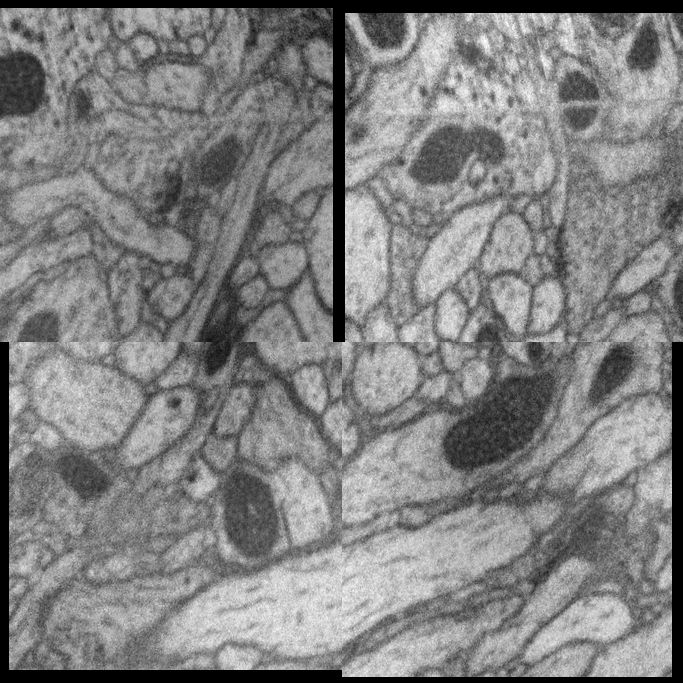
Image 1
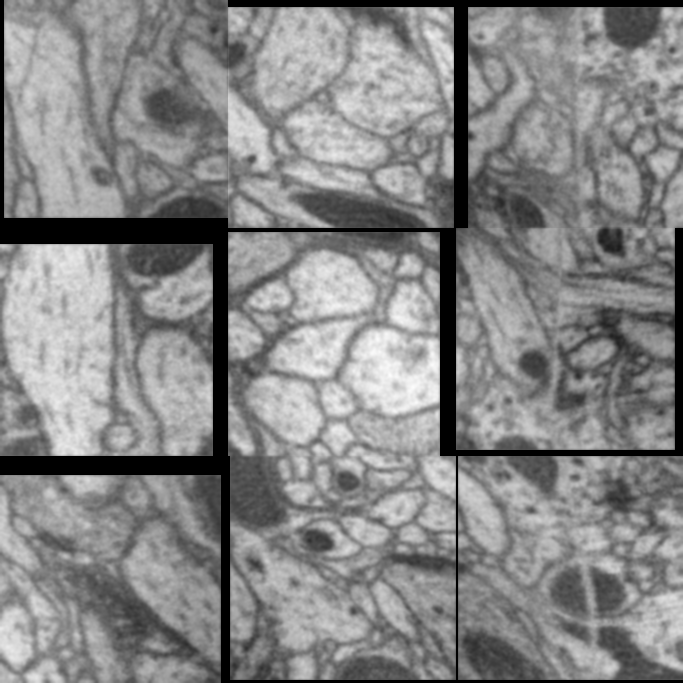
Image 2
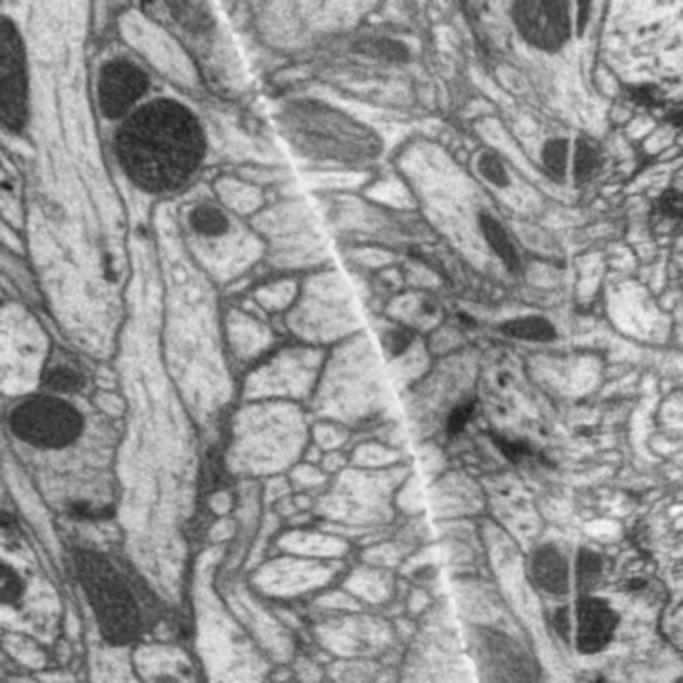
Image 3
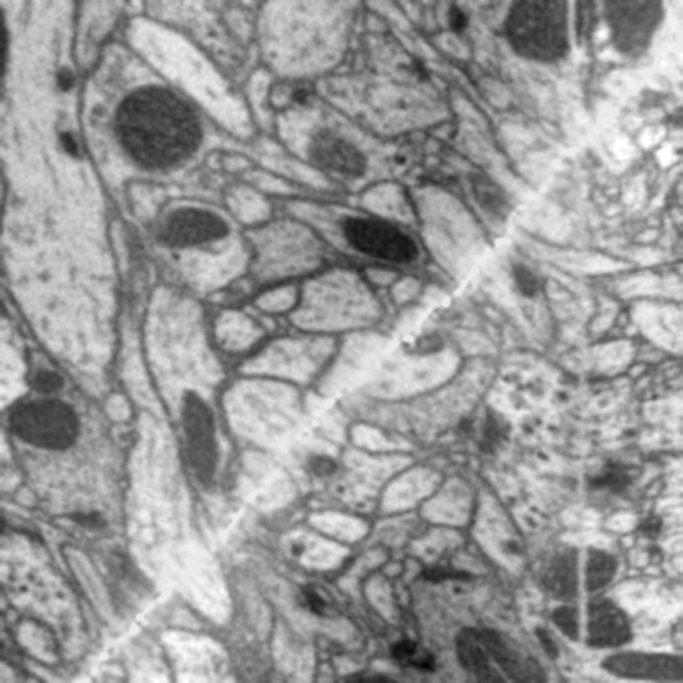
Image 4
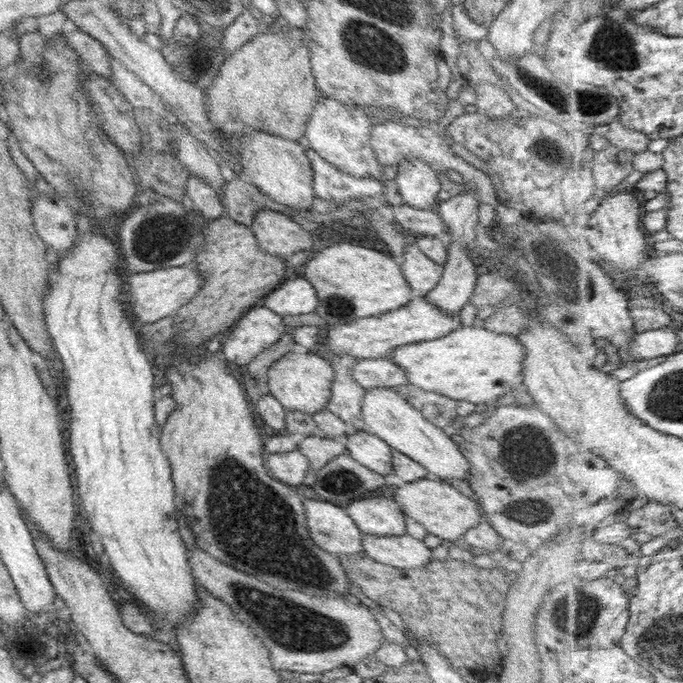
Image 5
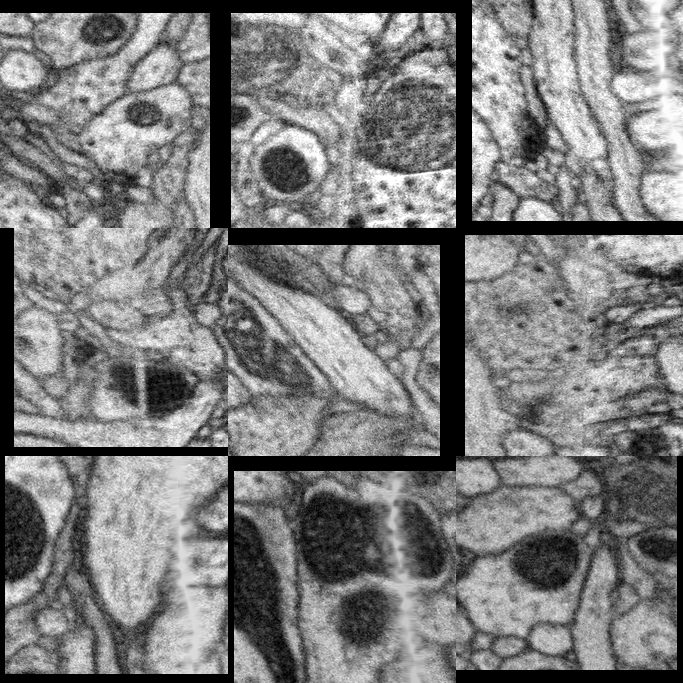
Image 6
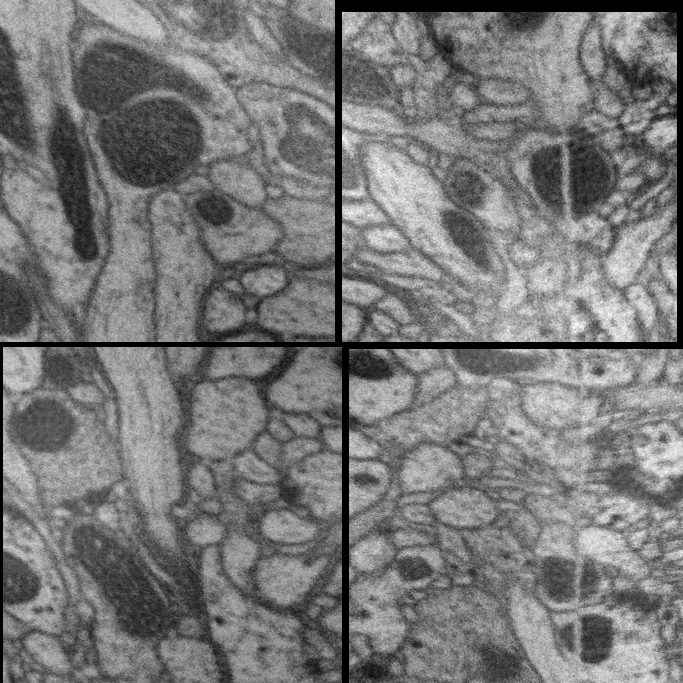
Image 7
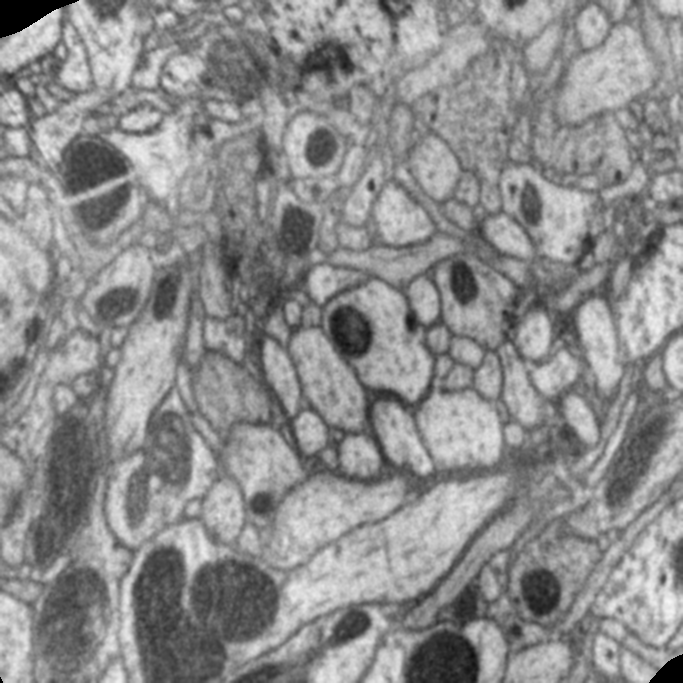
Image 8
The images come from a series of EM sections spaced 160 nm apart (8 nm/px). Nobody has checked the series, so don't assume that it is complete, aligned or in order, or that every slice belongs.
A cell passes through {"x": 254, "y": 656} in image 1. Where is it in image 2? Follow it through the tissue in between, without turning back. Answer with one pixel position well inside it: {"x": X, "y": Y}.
{"x": 25, "y": 208}

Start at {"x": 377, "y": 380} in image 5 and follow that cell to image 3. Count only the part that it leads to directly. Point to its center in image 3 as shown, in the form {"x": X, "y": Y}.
{"x": 329, "y": 438}

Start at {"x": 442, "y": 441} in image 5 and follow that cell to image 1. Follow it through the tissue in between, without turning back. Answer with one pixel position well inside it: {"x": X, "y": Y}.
{"x": 454, "y": 250}

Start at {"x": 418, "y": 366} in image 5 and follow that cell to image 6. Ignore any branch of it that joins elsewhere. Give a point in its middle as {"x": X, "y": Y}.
{"x": 541, "y": 581}

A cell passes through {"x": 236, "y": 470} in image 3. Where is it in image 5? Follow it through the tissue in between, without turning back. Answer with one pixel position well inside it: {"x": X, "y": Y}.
{"x": 300, "y": 381}

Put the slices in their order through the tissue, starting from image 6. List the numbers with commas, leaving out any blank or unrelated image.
6, 8, 7, 3, 4, 2, 1, 5

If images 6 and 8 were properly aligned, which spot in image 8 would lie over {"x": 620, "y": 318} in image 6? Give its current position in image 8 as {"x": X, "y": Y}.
{"x": 438, "y": 9}

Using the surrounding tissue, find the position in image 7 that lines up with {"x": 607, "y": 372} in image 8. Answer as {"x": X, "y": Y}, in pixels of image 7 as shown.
{"x": 210, "y": 580}

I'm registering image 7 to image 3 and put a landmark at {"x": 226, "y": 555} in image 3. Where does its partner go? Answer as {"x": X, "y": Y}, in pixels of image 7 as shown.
{"x": 236, "y": 545}

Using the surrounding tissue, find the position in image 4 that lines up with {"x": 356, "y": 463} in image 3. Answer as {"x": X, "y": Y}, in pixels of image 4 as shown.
{"x": 351, "y": 441}

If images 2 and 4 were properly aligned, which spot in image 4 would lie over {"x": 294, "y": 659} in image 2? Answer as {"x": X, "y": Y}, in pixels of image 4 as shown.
{"x": 288, "y": 670}

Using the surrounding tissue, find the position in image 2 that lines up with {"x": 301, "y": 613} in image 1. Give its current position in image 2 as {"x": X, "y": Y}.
{"x": 52, "y": 309}

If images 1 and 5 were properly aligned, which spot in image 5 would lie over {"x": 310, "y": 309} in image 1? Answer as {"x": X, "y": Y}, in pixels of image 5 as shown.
{"x": 390, "y": 327}

